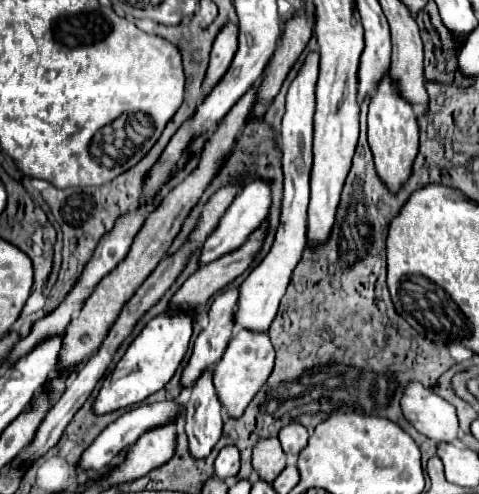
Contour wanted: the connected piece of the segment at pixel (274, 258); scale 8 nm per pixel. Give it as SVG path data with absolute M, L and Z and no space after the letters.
M311 52L293 80L287 92L287 112L283 116L283 138L281 138L281 166L283 166L283 204L281 220L275 234L275 242L269 254L261 260L257 268L251 270L247 280L239 290L239 304L235 312L235 322L247 330L269 330L277 314L281 296L287 290L293 268L301 260L307 246L307 204L309 204L309 174L311 174L311 144L313 144L313 110L315 110L315 82L319 70L319 52Z

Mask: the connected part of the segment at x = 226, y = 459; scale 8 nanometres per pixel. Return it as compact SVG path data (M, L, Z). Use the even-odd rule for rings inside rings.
M225 446L215 458L215 474L219 478L235 478L239 472L239 450L237 446Z

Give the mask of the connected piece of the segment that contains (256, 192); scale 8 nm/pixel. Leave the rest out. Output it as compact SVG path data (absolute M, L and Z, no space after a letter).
M255 180L251 184L247 184L239 194L237 198L231 202L231 206L225 210L225 214L221 216L221 222L217 224L217 228L209 234L209 238L205 240L203 248L201 248L201 256L199 256L199 266L205 266L209 262L215 262L219 260L221 256L237 250L255 230L257 226L261 226L261 222L267 218L267 210L269 210L269 204L271 204L271 192L269 192L269 186L267 182L263 180Z

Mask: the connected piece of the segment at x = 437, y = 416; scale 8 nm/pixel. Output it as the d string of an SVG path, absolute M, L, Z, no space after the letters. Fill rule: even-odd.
M409 382L401 398L403 416L427 438L453 442L457 438L455 408L419 382Z

